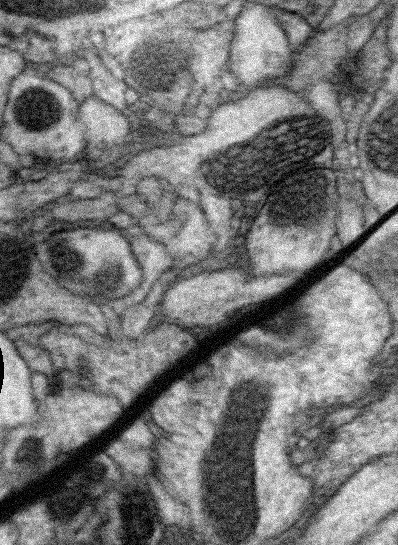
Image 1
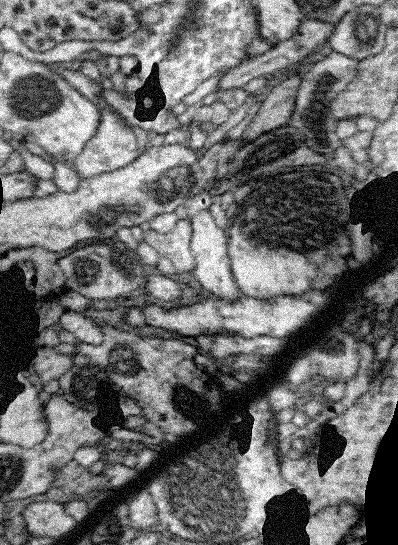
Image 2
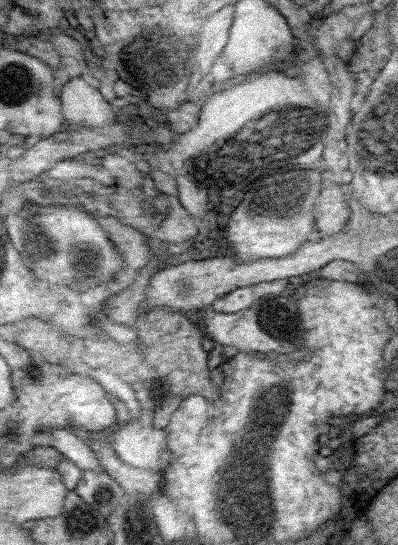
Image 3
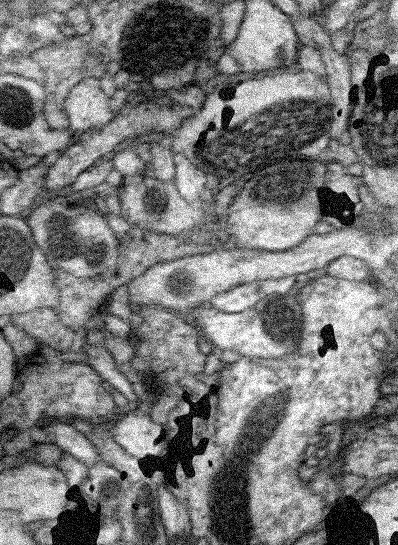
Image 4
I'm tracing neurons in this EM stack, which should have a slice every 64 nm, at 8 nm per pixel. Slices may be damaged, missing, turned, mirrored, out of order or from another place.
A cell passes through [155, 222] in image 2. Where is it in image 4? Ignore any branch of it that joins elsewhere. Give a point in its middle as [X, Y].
[127, 162]

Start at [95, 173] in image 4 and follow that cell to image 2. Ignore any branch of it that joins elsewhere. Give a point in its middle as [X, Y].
[66, 178]

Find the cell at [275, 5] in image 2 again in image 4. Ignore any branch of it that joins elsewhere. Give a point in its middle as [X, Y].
[268, 39]

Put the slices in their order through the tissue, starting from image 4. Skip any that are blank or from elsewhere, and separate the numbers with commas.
4, 3, 1, 2

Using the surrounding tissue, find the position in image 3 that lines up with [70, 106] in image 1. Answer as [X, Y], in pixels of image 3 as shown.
[53, 84]

